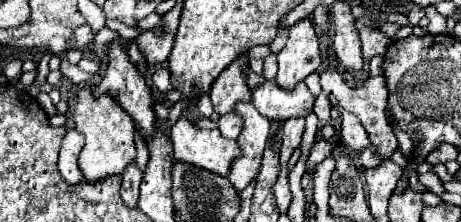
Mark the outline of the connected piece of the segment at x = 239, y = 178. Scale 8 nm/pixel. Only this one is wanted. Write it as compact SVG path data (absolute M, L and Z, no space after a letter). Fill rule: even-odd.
M238 103L236 113L244 117L244 129L238 137L238 147L242 155L234 159L234 163L230 165L230 175L226 175L226 179L234 185L238 193L242 193L256 179L260 171L262 153L270 131L270 121L262 117L252 107L252 103Z

